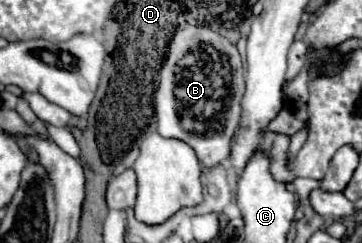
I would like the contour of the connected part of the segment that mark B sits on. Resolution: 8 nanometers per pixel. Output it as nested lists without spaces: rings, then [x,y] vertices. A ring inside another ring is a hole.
[[[179,26],[157,80],[155,116],[159,134],[187,142],[205,168],[215,166],[229,156],[229,142],[241,118],[243,92],[243,62],[237,46],[211,28]]]

